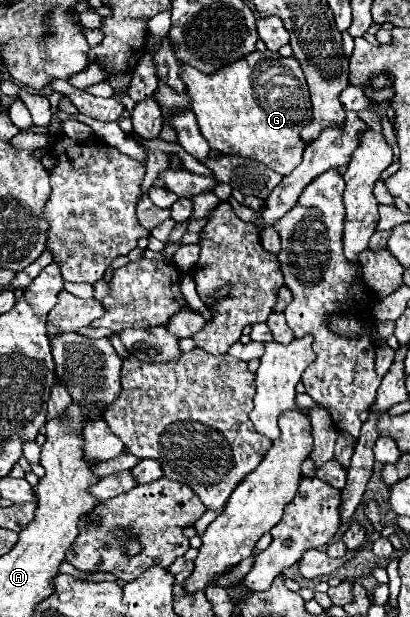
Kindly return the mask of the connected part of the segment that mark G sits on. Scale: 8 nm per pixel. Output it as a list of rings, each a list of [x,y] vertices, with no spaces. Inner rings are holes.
[[[254,51],[216,73],[202,73],[192,65],[180,67],[180,79],[190,95],[200,133],[222,155],[242,155],[262,161],[280,175],[288,175],[302,161],[302,119],[312,119],[310,93],[294,57]]]

